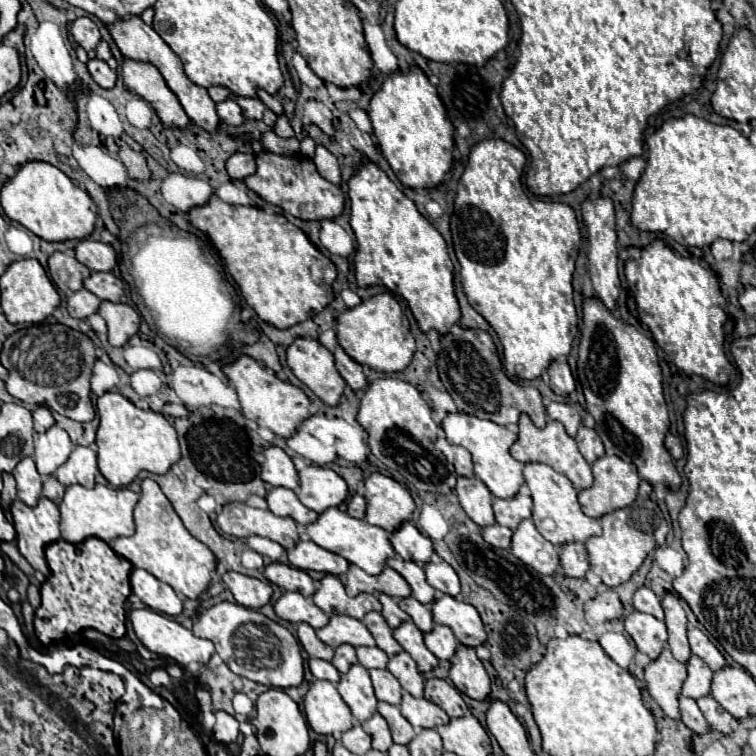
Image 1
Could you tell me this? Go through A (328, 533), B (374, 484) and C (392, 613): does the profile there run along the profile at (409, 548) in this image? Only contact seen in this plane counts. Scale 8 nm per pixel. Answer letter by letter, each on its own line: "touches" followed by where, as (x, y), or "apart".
A: touches (392, 544)
B: touches (401, 523)
C: apart

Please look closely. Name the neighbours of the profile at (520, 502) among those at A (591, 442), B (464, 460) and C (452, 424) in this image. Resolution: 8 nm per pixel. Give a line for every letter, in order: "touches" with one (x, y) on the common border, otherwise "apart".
A: apart
B: apart
C: touches (509, 497)

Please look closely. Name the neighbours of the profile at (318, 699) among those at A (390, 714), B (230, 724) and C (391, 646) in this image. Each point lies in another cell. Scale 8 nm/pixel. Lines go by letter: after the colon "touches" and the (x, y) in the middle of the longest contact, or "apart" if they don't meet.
A: apart
B: apart
C: apart

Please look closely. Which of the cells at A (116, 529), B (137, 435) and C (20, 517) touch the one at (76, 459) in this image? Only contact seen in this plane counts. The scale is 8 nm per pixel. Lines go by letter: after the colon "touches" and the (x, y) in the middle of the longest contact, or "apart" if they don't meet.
A: touches (81, 485)
B: touches (96, 461)
C: apart

